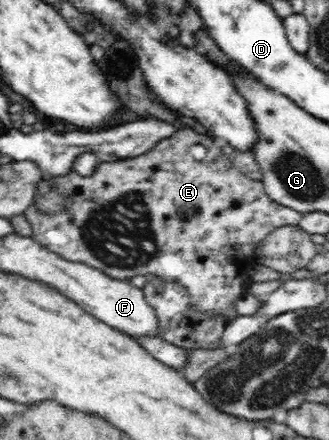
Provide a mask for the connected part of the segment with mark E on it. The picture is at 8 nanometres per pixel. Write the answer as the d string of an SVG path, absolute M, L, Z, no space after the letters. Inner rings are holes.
M183 127L177 132L174 132L171 136L164 138L158 144L155 144L155 148L151 148L151 151L134 156L130 159L121 159L111 162L103 162L96 167L93 174L90 176L81 176L75 169L71 170L61 176L49 176L47 177L52 188L56 188L59 192L62 192L66 196L66 209L57 211L56 213L43 213L35 203L31 203L24 215L29 221L32 228L32 239L38 241L44 247L47 247L51 252L55 252L59 256L62 256L65 260L71 262L85 263L101 272L104 272L107 276L117 280L130 280L133 276L140 274L141 276L151 273L161 277L164 281L176 281L180 285L183 285L190 296L193 311L201 315L203 319L212 320L213 316L220 316L225 324L235 320L237 318L237 310L233 307L233 302L239 300L239 298L246 293L251 283L251 277L253 276L253 269L258 264L257 258L255 258L255 248L259 246L259 242L266 236L269 236L270 232L273 232L276 228L285 225L297 225L301 220L303 214L297 212L294 208L283 206L276 203L267 193L265 187L260 180L250 179L246 174L243 174L226 156L221 148L216 146L216 141L211 136L199 134L191 127ZM200 144L207 149L207 153L202 160L195 160L193 156L189 154L189 148L191 146Z

